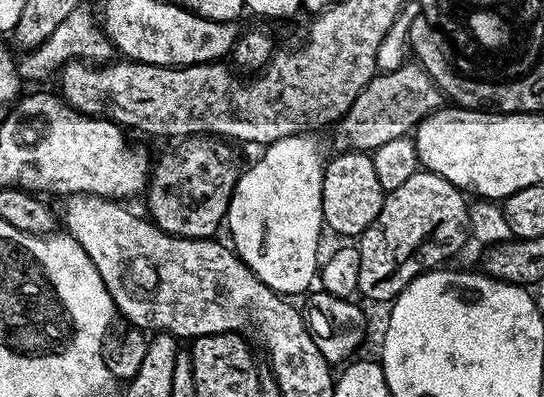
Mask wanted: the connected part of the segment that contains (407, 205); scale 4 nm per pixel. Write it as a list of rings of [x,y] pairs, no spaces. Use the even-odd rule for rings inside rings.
[[[418,170],[402,186],[391,189],[385,195],[384,205],[374,218],[372,225],[358,237],[361,254],[361,266],[358,275],[358,292],[368,300],[385,300],[391,302],[402,289],[423,272],[441,267],[443,260],[448,260],[464,243],[469,243],[470,229],[468,226],[469,205],[464,204],[465,193],[456,188],[437,172]]]

